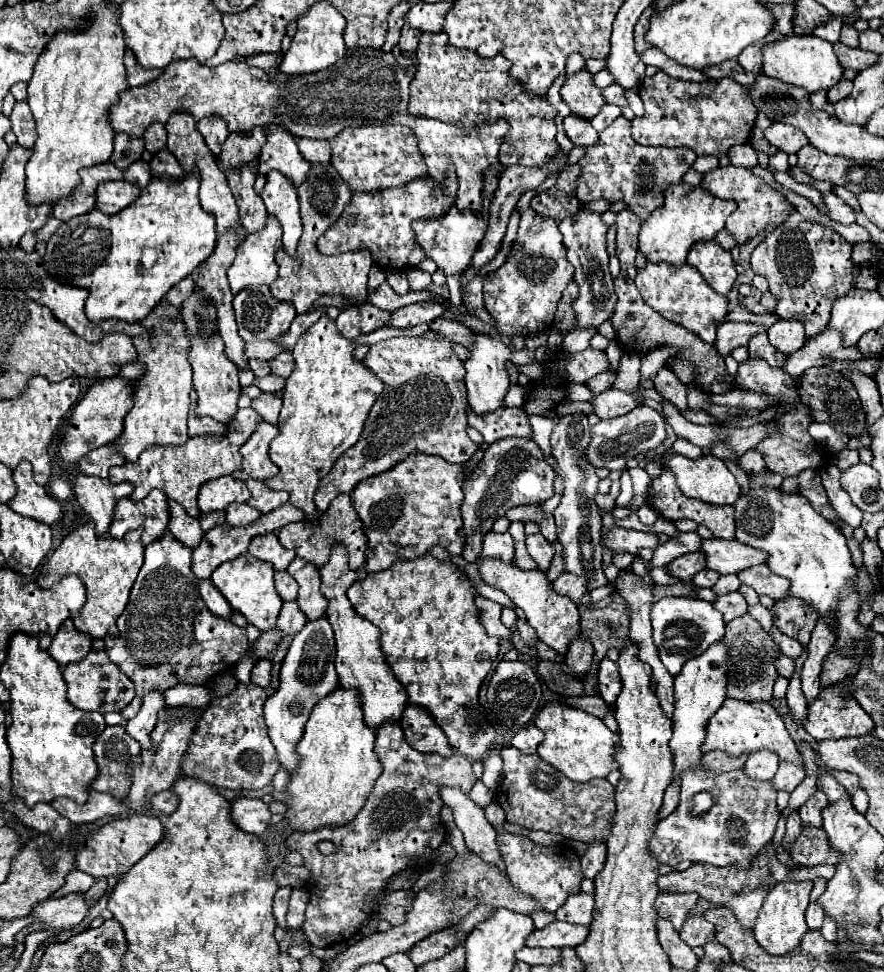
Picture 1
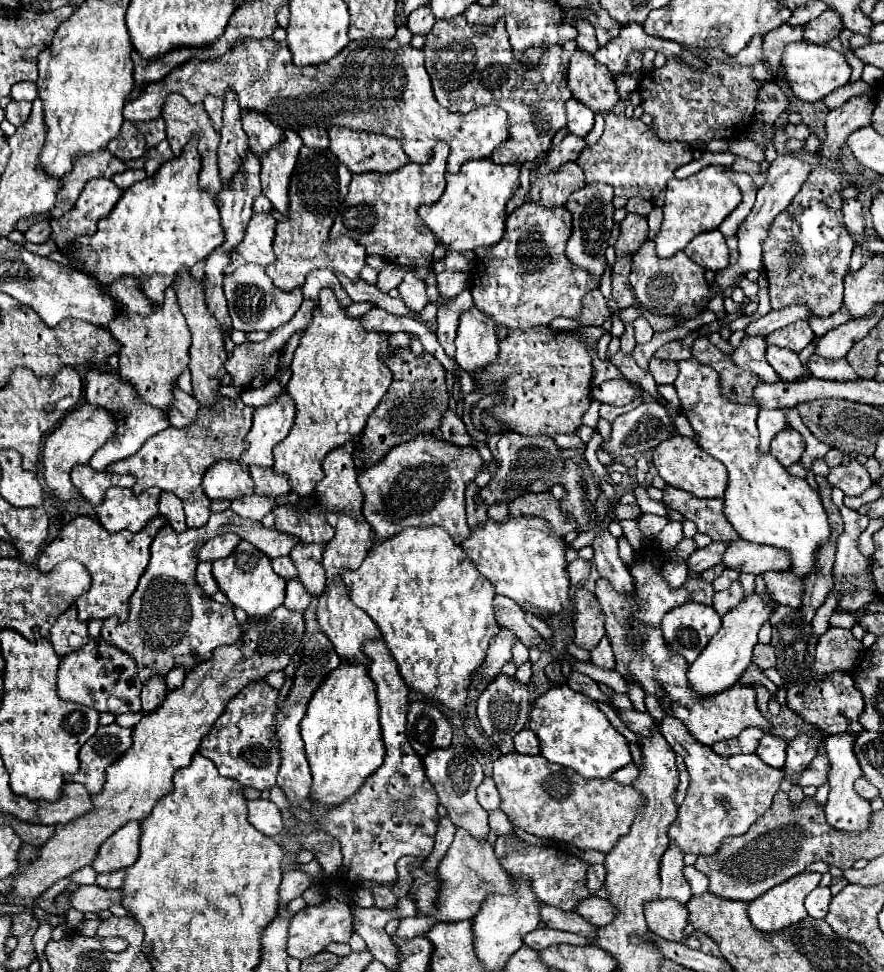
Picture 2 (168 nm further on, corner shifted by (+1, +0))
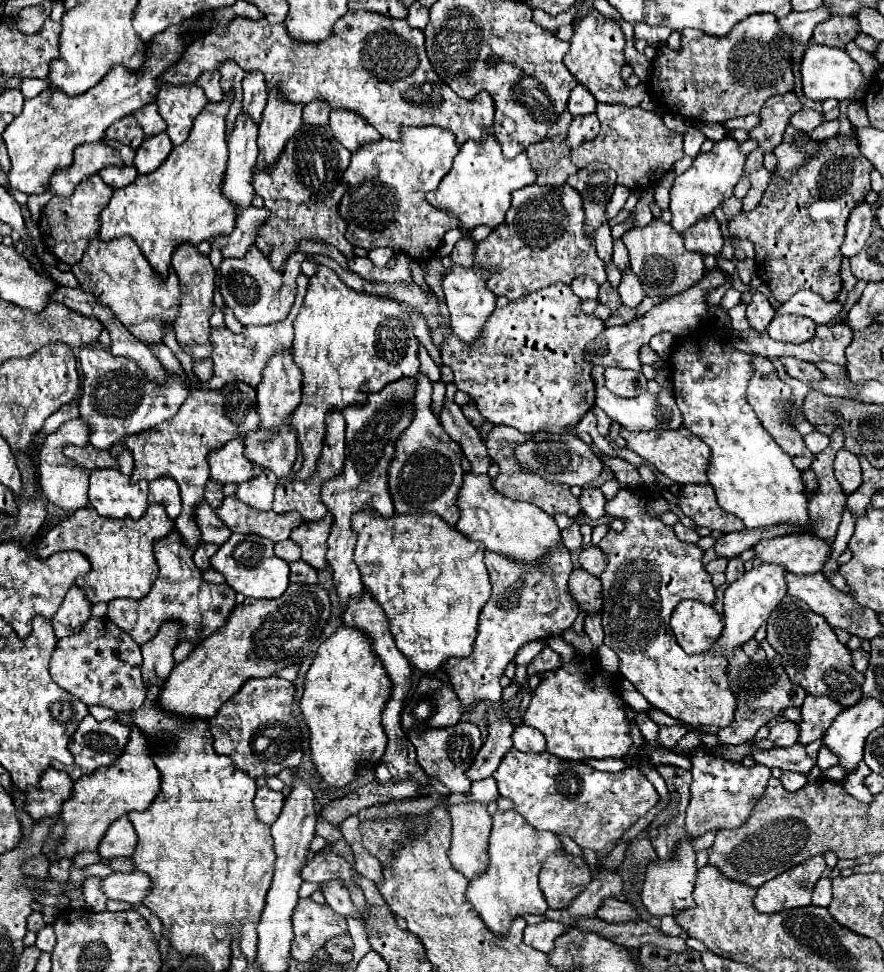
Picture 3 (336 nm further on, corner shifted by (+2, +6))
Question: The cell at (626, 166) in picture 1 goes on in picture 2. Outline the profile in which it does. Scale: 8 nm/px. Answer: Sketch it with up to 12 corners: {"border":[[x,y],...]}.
{"border":[[608,113],[578,163],[586,183],[656,201],[692,161],[640,119]]}

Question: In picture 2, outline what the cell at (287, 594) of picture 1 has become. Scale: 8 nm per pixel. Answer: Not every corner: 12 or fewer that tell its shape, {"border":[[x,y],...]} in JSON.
{"border":[[290,557],[274,559],[272,569],[286,581],[296,579]]}

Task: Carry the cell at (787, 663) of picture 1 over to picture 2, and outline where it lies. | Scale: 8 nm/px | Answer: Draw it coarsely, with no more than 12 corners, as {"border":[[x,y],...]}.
{"border":[[758,643],[754,659],[760,669],[776,667],[776,651],[772,645]]}

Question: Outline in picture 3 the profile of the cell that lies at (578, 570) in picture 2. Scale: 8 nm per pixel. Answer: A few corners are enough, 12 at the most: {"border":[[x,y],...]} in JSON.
{"border":[[595,545],[583,547],[579,563],[589,573],[601,575],[607,555]]}

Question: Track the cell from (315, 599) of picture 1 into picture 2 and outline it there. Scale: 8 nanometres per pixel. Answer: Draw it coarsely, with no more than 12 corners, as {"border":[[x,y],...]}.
{"border":[[298,543],[290,559],[312,597],[326,587],[324,545]]}

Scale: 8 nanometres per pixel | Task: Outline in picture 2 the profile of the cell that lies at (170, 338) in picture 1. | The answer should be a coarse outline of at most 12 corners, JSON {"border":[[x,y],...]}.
{"border":[[136,279],[106,291],[124,307],[120,379],[168,413],[188,369],[190,329],[174,287],[162,305]]}

